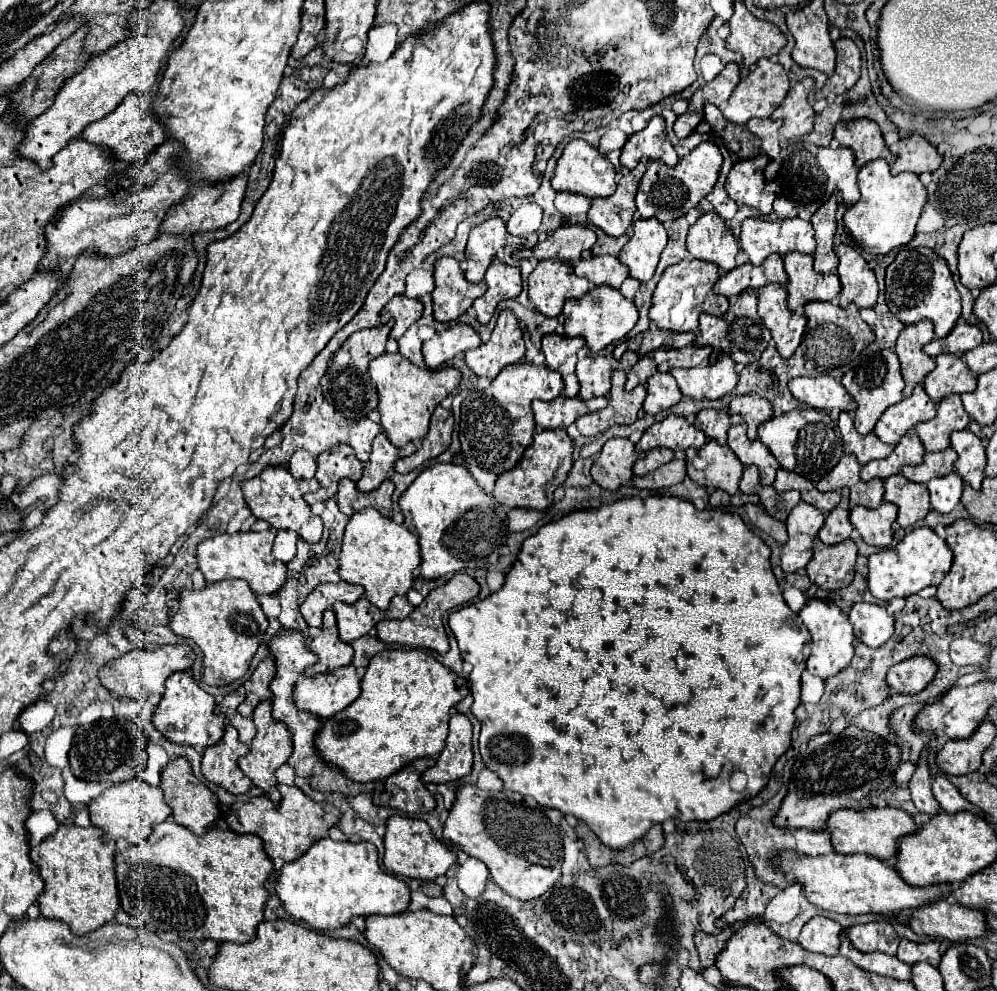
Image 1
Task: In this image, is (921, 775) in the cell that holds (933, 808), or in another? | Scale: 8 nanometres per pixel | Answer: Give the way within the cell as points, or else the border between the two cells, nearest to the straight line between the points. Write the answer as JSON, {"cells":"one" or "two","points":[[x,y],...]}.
{"cells":"one","points":[[925,792]]}

